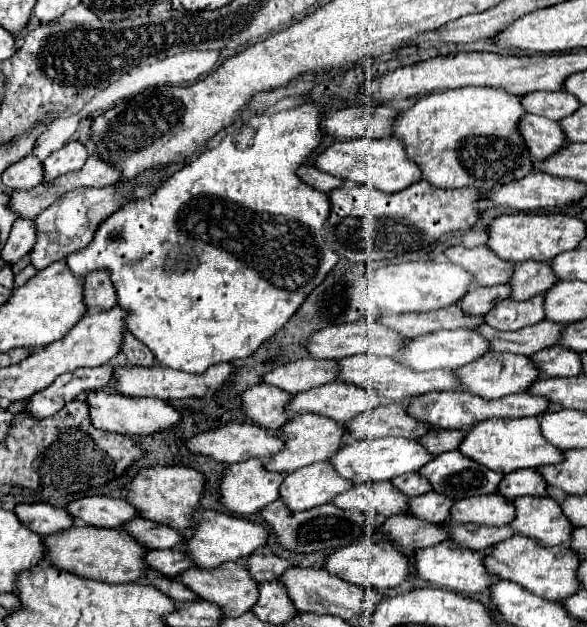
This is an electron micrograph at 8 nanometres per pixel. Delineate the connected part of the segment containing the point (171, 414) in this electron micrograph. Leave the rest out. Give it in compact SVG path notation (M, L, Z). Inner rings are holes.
M98 390L88 394L88 404L90 404L90 418L96 428L128 436L150 436L166 428L172 428L182 420L180 412L160 398L130 398Z

